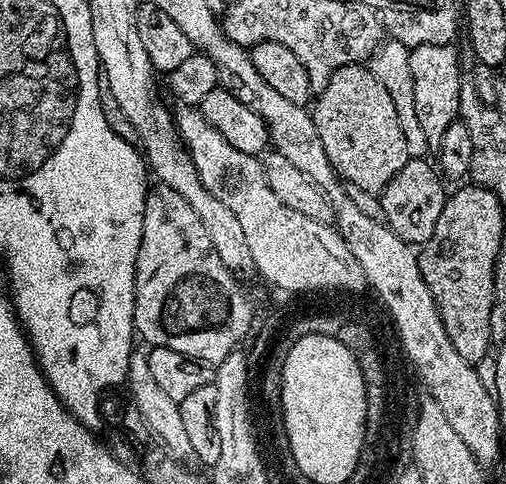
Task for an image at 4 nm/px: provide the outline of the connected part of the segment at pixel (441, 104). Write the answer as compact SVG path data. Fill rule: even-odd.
M420 45L410 48L412 61L412 85L416 96L416 117L420 121L420 129L424 132L427 148L437 149L444 138L448 125L459 118L460 85L464 82L464 67L458 60L457 46Z

